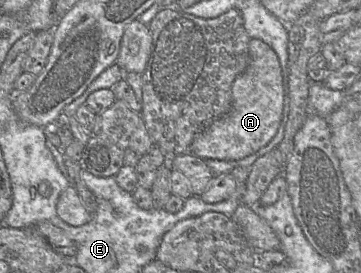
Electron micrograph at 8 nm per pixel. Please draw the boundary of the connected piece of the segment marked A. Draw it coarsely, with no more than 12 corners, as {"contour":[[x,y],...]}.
{"contour":[[261,39],[232,84],[232,108],[190,152],[235,160],[256,153],[283,113],[282,69]]}

